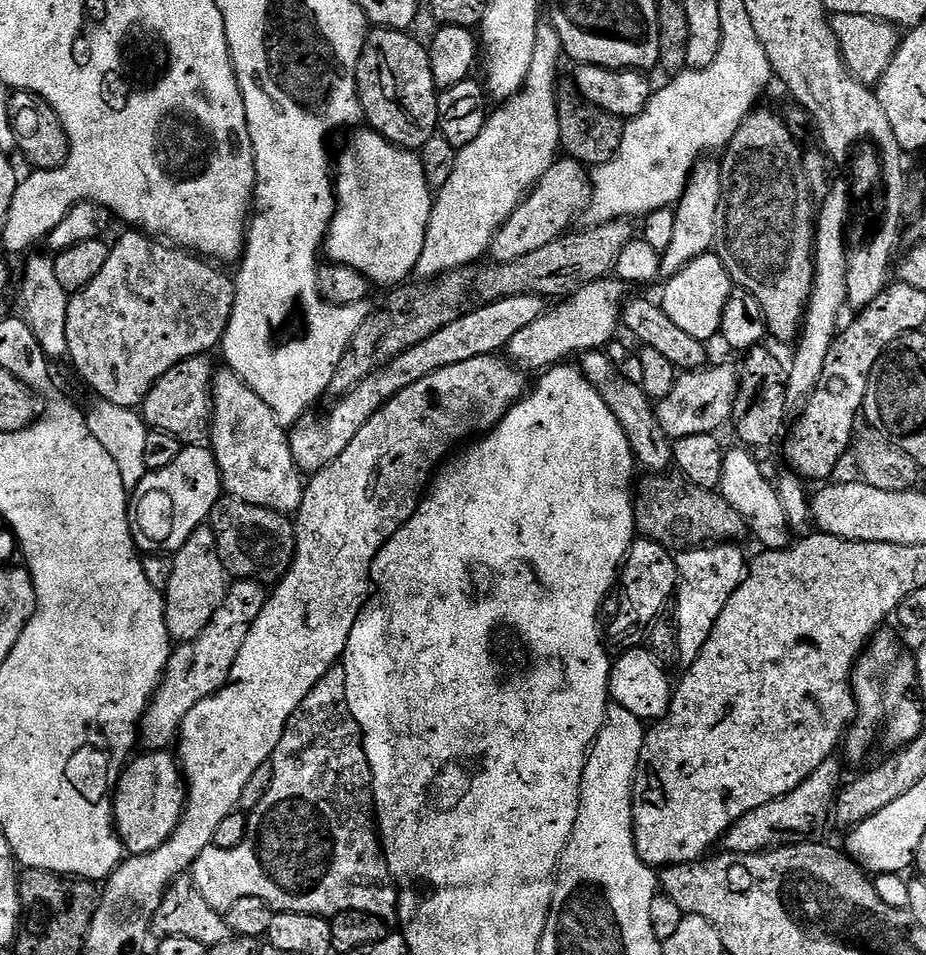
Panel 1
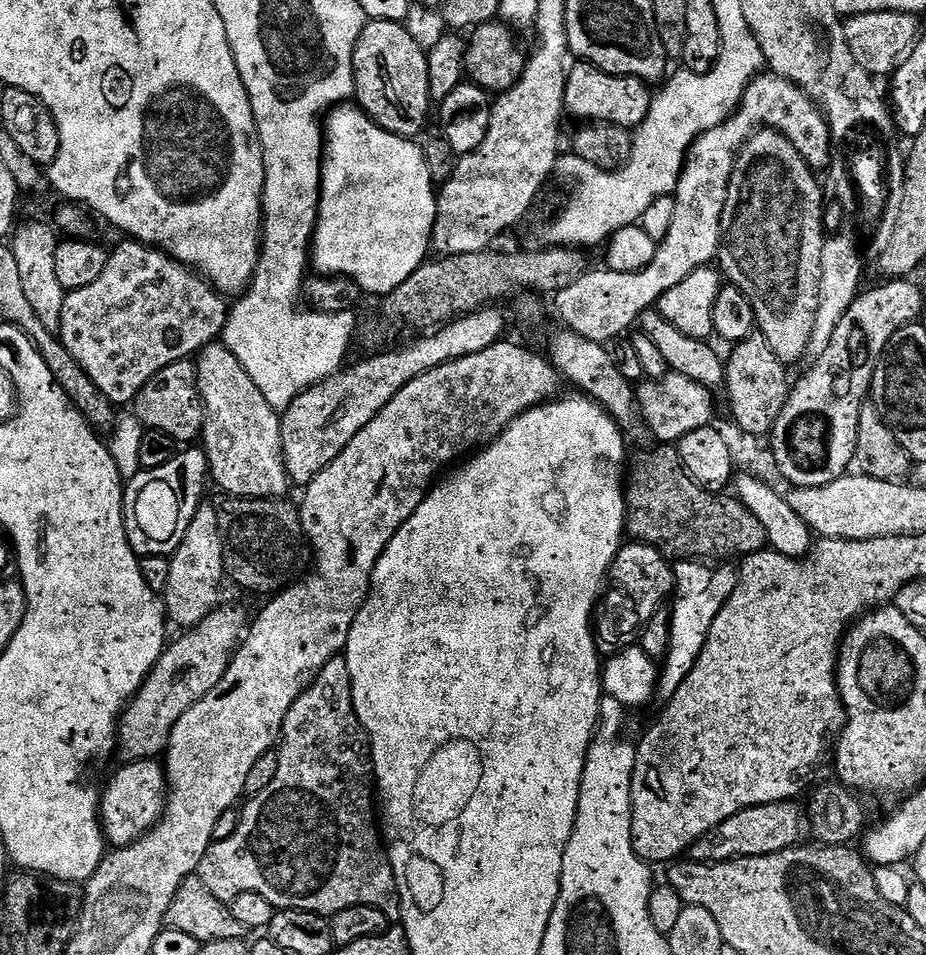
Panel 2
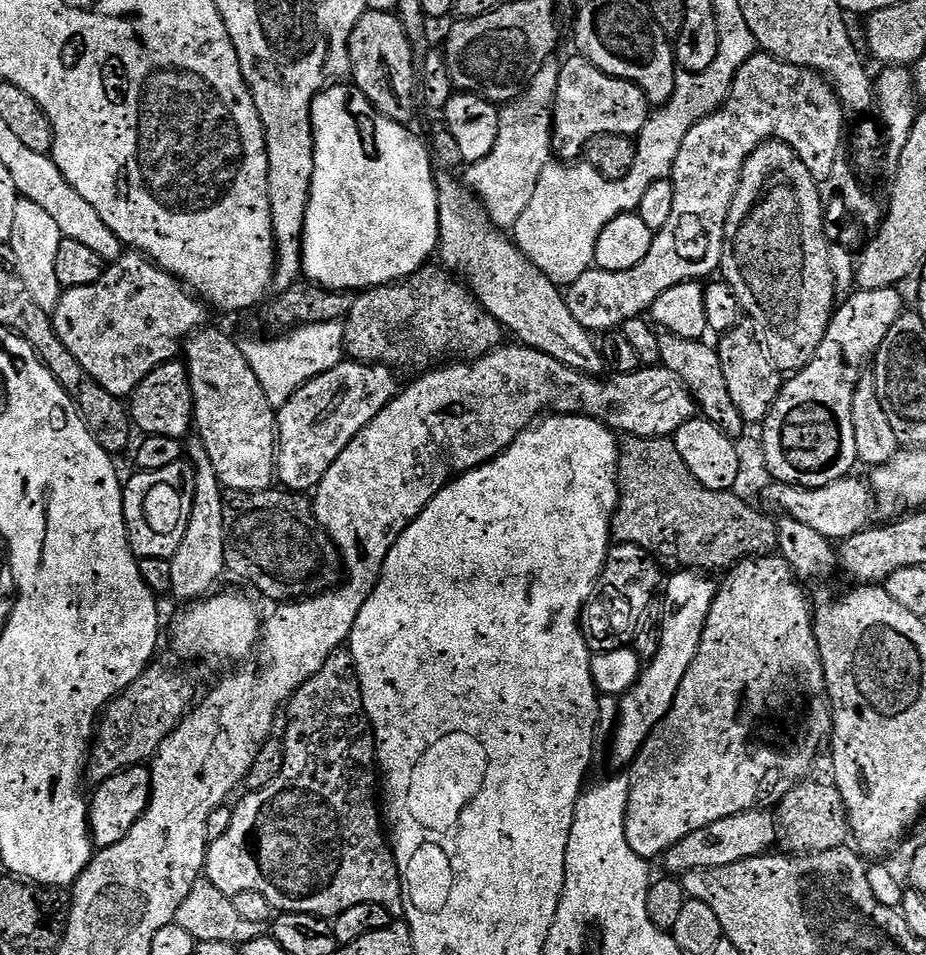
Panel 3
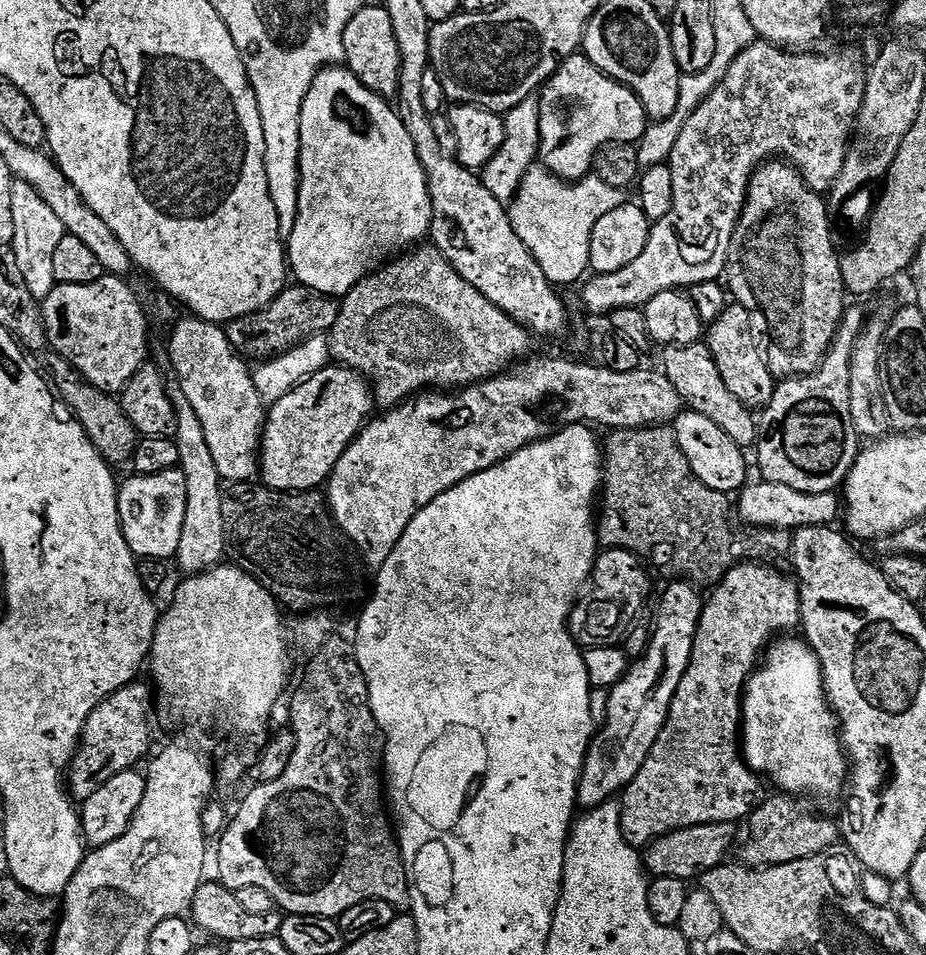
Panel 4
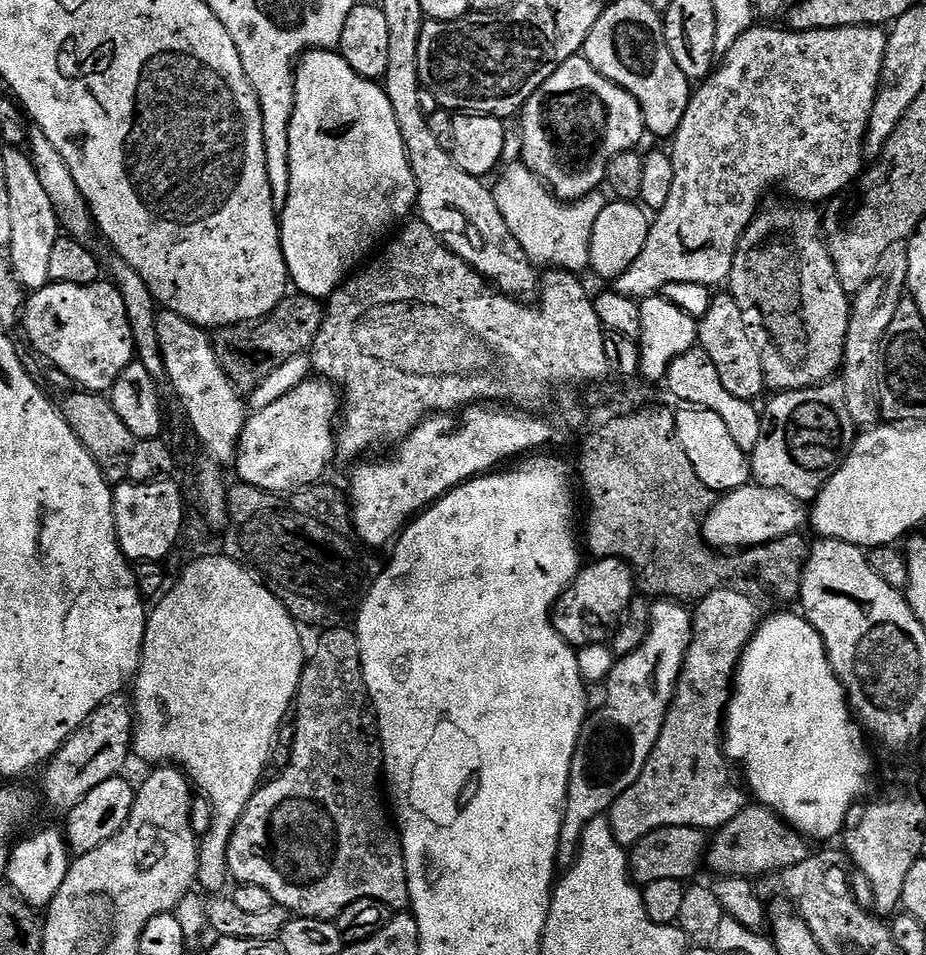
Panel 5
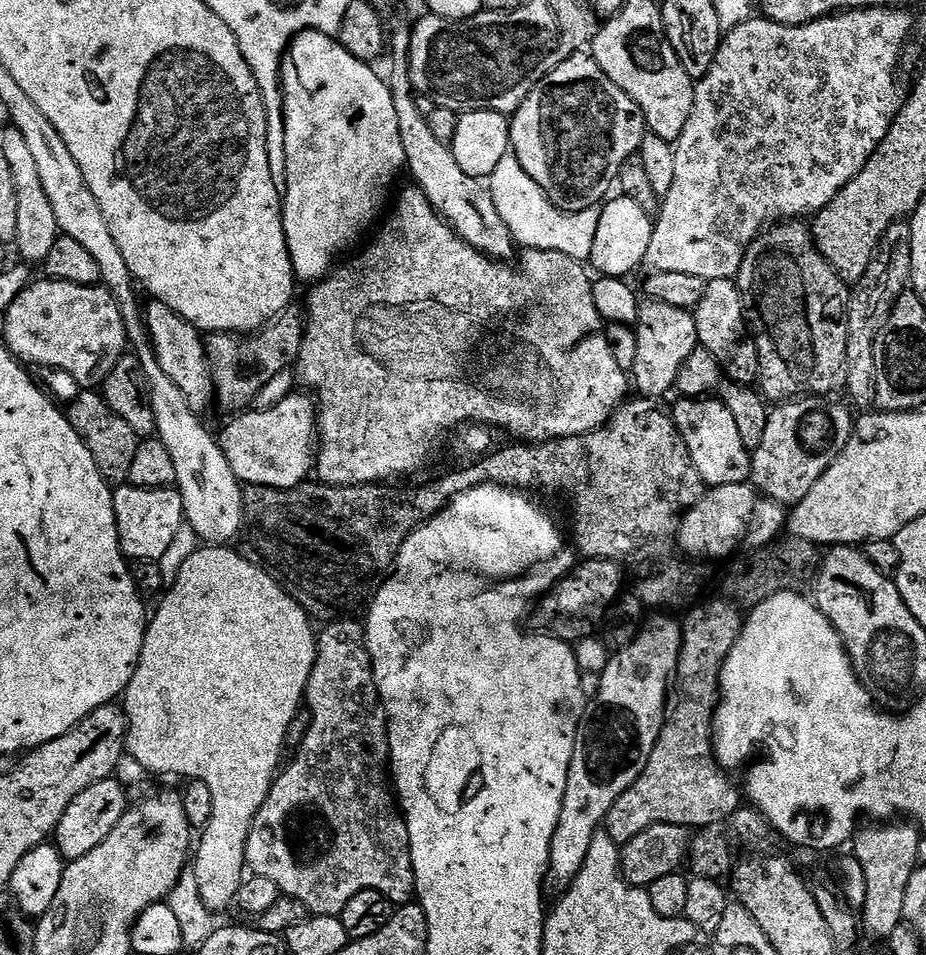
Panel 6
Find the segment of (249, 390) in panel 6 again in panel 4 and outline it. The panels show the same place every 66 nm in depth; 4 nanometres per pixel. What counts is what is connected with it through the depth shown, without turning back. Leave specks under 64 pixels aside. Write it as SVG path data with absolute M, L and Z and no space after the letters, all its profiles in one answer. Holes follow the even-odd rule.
M288 286L277 300L270 302L261 312L230 321L226 326L228 341L241 356L263 362L289 352L311 336L331 333L339 313L340 300L337 297L318 294L318 290L303 286Z

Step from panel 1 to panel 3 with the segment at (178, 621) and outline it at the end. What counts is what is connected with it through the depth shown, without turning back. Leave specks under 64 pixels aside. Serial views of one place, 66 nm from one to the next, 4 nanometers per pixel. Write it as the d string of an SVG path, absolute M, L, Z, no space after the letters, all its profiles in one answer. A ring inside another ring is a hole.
M199 438L187 441L186 460L191 464L194 474L194 494L186 534L182 534L182 543L171 558L170 582L173 597L177 596L183 602L196 602L209 595L217 587L215 584L219 582L220 575L225 575L224 555L228 531L222 518L225 489L218 474L214 474L214 462L210 462L210 454L206 454L206 446Z

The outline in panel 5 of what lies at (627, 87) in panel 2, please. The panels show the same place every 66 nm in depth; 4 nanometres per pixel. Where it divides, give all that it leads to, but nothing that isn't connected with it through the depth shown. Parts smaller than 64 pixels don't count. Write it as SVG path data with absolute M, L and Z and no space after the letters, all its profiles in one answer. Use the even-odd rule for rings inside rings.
M583 55L572 56L562 62L562 66L554 70L554 74L550 74L542 86L538 86L535 94L524 103L519 120L522 163L565 202L581 200L597 191L605 183L608 163L616 155L635 149L636 143L646 136L644 115L638 101L625 88L598 74Z

